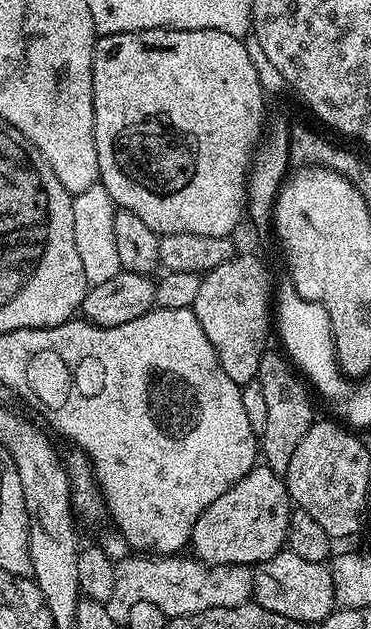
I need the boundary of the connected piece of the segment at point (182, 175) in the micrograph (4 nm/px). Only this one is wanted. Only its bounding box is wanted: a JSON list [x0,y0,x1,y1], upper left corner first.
[94,30,268,236]

